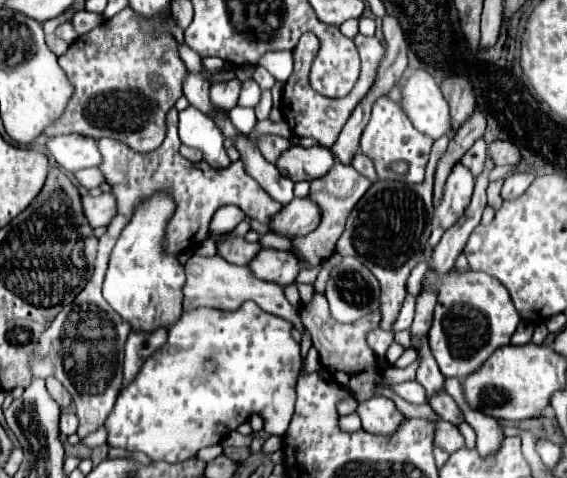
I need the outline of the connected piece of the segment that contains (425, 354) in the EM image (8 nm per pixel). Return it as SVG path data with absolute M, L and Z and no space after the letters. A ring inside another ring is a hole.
M421 337L421 341L417 341L417 345L413 349L419 353L419 359L421 359L415 379L425 387L427 397L431 397L433 393L437 393L437 391L443 389L445 377L441 375L441 371L437 367L437 361L433 359L433 353L431 353L429 343L427 343L425 337Z

